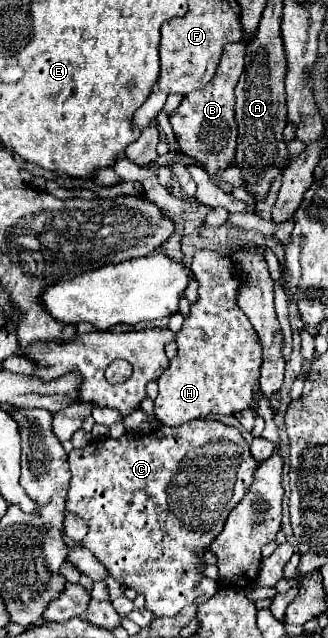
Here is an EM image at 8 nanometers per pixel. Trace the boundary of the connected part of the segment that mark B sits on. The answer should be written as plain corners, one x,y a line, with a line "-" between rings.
231,43
225,47
221,63
217,67
215,77
199,91
189,93
177,111
171,115
171,127
183,145
183,153
191,155
193,159
199,161
211,175
219,173
219,169
227,167
233,161
235,155
235,139
237,139
237,123
233,119
233,105
235,105
235,95
233,89
237,85
237,79
243,71
243,59
245,59
245,49
247,43

